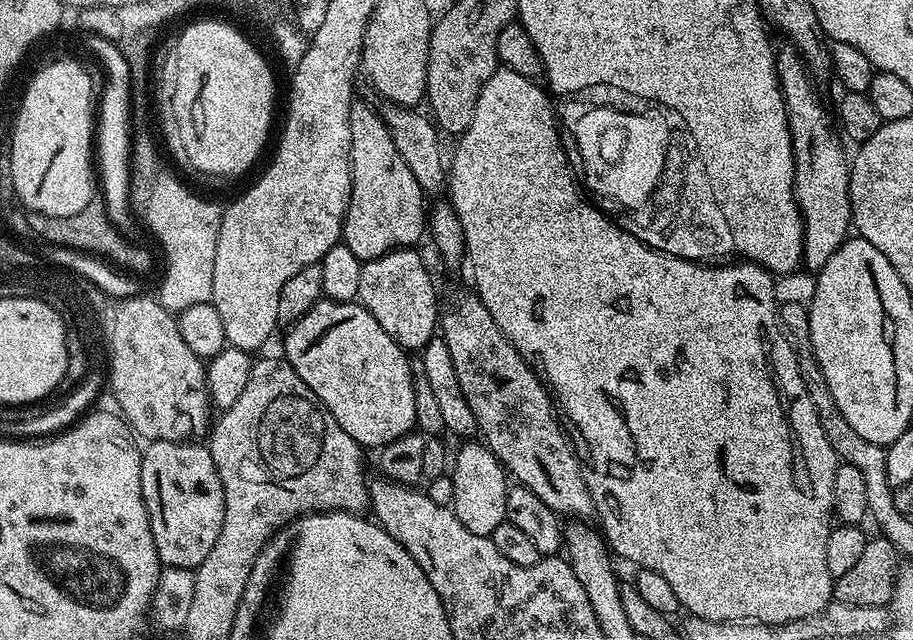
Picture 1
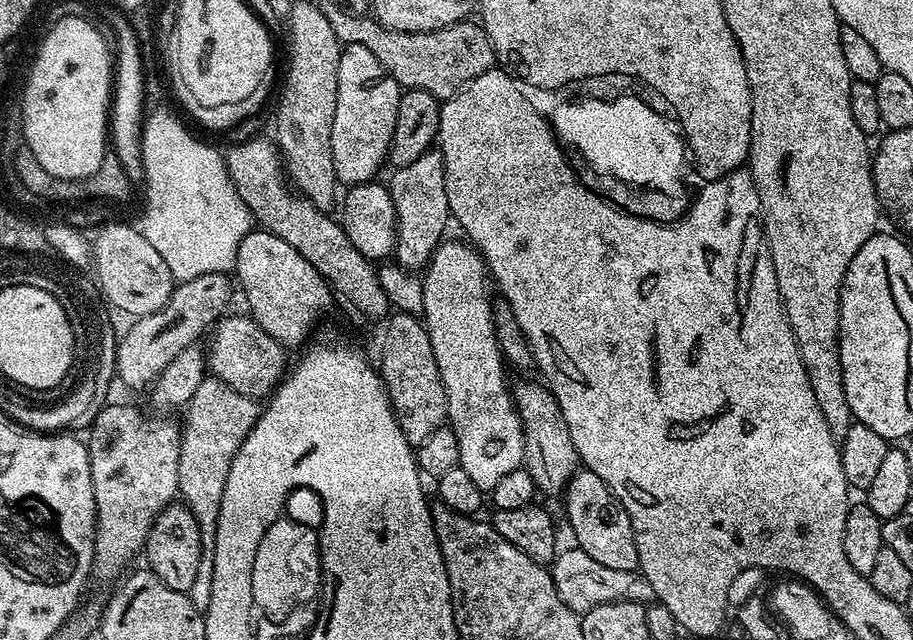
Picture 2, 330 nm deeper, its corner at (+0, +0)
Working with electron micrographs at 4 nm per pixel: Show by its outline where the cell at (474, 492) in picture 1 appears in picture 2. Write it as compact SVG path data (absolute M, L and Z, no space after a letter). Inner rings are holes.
M451 238L445 239L436 247L436 252L429 260L427 268L423 269L422 323L428 329L430 346L433 347L434 359L441 372L442 386L445 387L448 403L447 423L454 430L454 438L458 438L459 468L470 474L474 486L478 486L480 492L488 494L494 486L498 486L498 482L505 474L510 474L510 470L523 465L524 435L520 425L520 415L516 412L516 403L512 401L510 380L504 377L506 361L500 354L500 347L494 334L490 291L488 292L490 276L486 271L484 257L475 247L464 244L459 244Z

